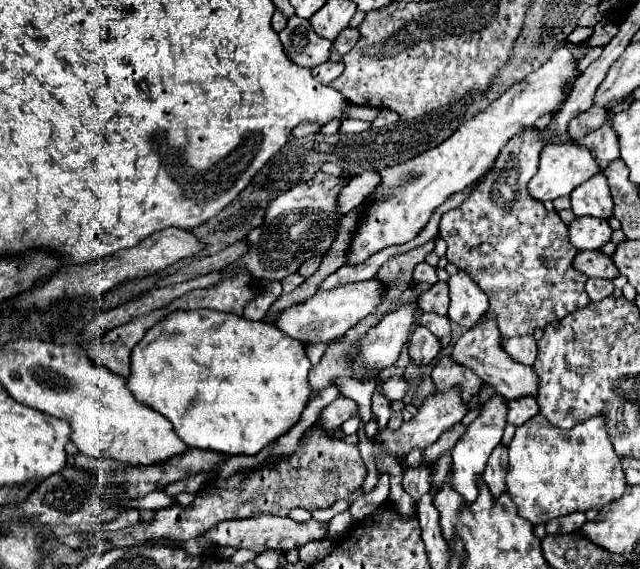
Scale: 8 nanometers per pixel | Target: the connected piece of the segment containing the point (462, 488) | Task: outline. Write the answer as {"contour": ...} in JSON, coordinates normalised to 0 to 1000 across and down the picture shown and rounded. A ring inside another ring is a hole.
{"contour":[[[772,694],[756,715],[753,726],[734,743],[731,757],[716,772],[713,786],[706,789],[706,810],[709,810],[709,835],[706,835],[706,852],[709,859],[725,873],[725,884],[738,884],[747,870],[747,856],[744,856],[744,838],[753,835],[759,810],[769,796],[769,789],[781,779],[784,761],[788,761],[788,747],[791,747],[791,701],[781,694]]]}

